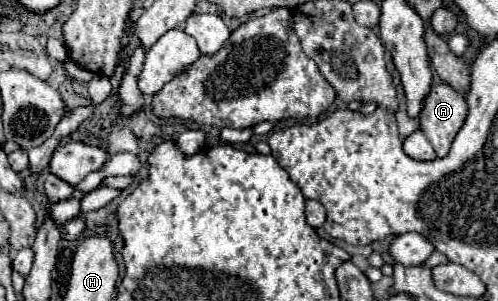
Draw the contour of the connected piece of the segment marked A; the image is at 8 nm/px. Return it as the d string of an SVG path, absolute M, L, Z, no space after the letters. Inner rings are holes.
M437 84L423 100L423 110L419 114L421 130L435 148L437 156L449 154L451 142L461 130L467 118L467 102L451 86Z

